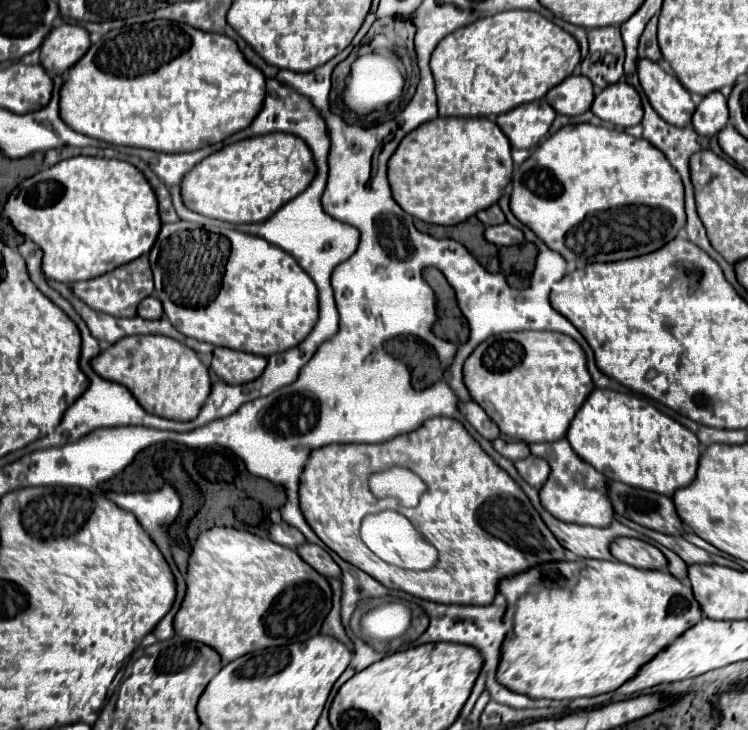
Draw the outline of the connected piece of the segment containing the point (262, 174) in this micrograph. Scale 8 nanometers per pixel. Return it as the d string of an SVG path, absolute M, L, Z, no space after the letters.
M274 132L226 144L206 156L182 178L182 202L208 218L232 224L262 222L304 192L314 176L316 166L306 142L294 134Z

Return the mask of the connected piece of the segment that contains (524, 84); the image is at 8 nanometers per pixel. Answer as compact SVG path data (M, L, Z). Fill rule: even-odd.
M506 10L480 18L446 36L432 52L430 70L436 82L440 116L488 116L494 118L520 104L546 96L550 88L568 78L580 62L578 42L554 22L530 10Z

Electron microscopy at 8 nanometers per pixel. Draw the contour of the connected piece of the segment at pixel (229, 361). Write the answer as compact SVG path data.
M214 348L210 370L222 378L226 384L244 384L256 380L266 368L266 358L232 350L232 348Z

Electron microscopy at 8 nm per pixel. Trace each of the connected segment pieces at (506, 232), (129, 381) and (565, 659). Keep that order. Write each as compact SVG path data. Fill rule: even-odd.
M506 222L498 224L498 226L488 226L484 230L484 236L488 242L492 242L496 246L512 246L512 244L520 244L524 240L524 234Z
M124 336L122 340L118 340L116 344L112 344L110 348L102 350L94 360L90 360L92 370L96 374L100 374L104 380L110 382L118 382L122 386L126 386L134 396L136 402L150 414L162 416L162 418L170 418L170 420L194 420L204 404L204 400L210 394L210 372L208 368L200 362L200 358L196 356L194 350L186 348L184 344L178 344L172 338L164 338L164 336Z
M556 560L550 564L538 564L534 568L528 568L526 572L520 572L516 576L504 578L498 584L498 594L506 598L506 612L504 612L504 624L508 626L506 640L502 642L502 652L500 652L500 664L496 670L496 680L498 684L506 686L512 692L524 694L528 698L552 698L552 700L574 700L582 696L598 696L616 690L622 686L626 680L630 680L642 664L646 664L654 654L658 654L662 648L672 644L684 630L694 626L702 618L702 610L698 602L694 600L692 588L682 586L670 572L660 572L660 570L640 570L634 566L628 566L618 560Z

